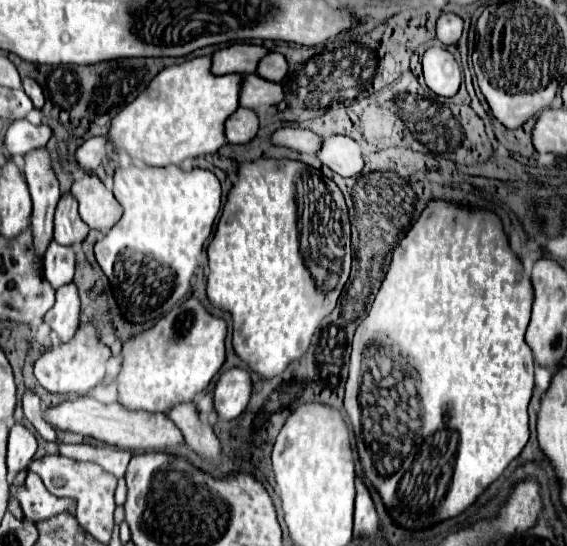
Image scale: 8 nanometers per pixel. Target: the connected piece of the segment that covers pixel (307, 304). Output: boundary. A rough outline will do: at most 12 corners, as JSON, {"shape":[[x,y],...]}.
{"shape":[[287,158],[241,162],[207,296],[261,378],[307,352],[343,288],[299,252]]}

